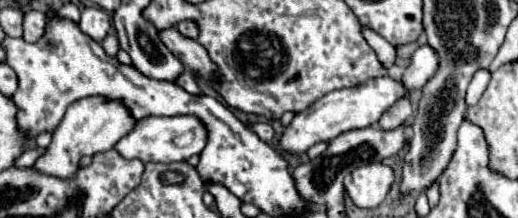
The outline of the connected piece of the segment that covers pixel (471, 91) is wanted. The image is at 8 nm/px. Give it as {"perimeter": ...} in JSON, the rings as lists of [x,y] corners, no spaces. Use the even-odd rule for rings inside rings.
{"perimeter":[[[479,69],[479,71],[473,75],[473,79],[471,79],[471,83],[469,83],[469,89],[467,89],[467,97],[465,97],[467,105],[475,105],[475,103],[481,99],[481,95],[483,95],[489,79],[491,79],[491,73],[489,73],[487,69]]]}

